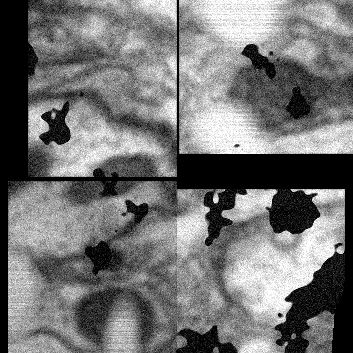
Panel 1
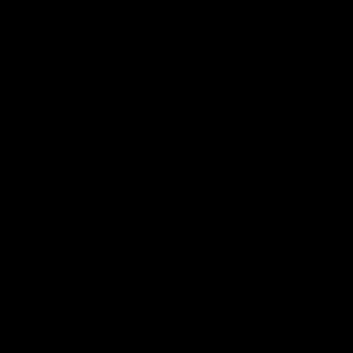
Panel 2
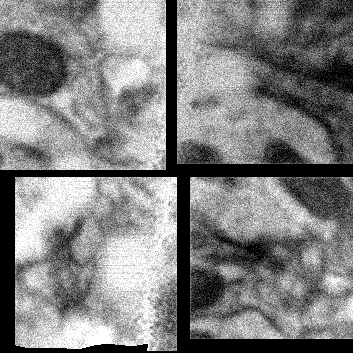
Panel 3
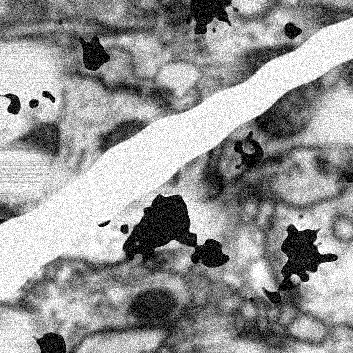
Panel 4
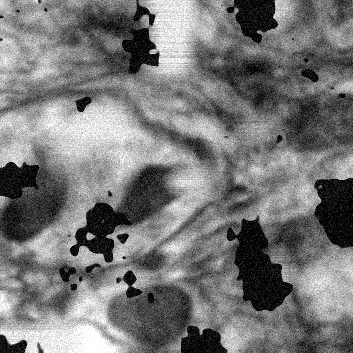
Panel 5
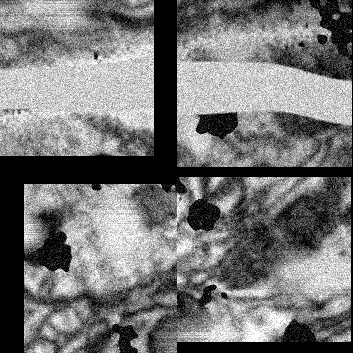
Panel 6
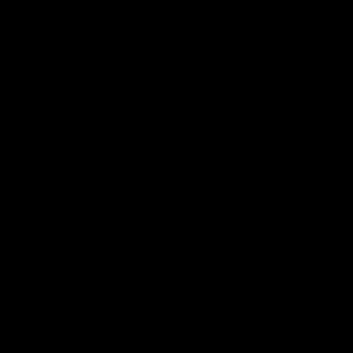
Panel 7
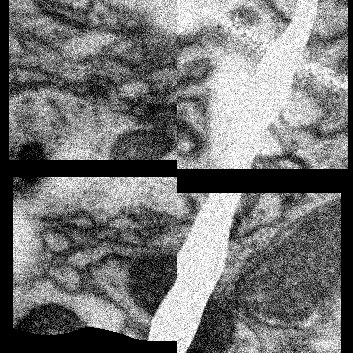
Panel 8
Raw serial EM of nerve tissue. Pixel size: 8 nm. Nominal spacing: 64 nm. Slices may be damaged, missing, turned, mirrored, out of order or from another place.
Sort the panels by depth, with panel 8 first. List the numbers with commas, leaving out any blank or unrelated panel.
8, 6, 5, 1, 3, 4

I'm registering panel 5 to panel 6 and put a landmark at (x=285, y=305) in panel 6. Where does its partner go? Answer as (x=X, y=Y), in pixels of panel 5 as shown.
(x=276, y=319)

